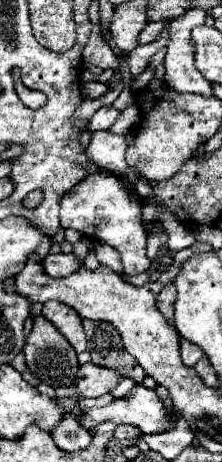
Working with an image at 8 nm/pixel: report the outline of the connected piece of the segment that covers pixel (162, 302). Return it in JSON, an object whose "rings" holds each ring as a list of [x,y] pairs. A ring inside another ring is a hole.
{"rings":[[[168,284],[162,288],[162,292],[158,294],[156,306],[162,312],[162,316],[166,318],[166,322],[170,322],[174,326],[174,300],[176,300],[176,292],[174,292],[174,284]]]}

